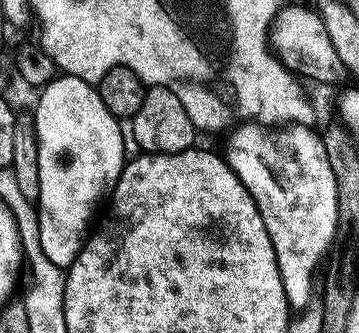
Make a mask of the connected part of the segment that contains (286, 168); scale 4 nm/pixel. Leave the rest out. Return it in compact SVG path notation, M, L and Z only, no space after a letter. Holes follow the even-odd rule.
M293 121L280 126L279 136L275 136L274 126L258 126L236 126L228 134L230 144L223 151L227 164L261 211L261 221L265 221L273 241L287 306L292 312L303 313L311 303L311 290L317 287L315 270L326 257L331 242L337 239L337 185L318 130ZM270 203L275 203L275 211L267 208Z

